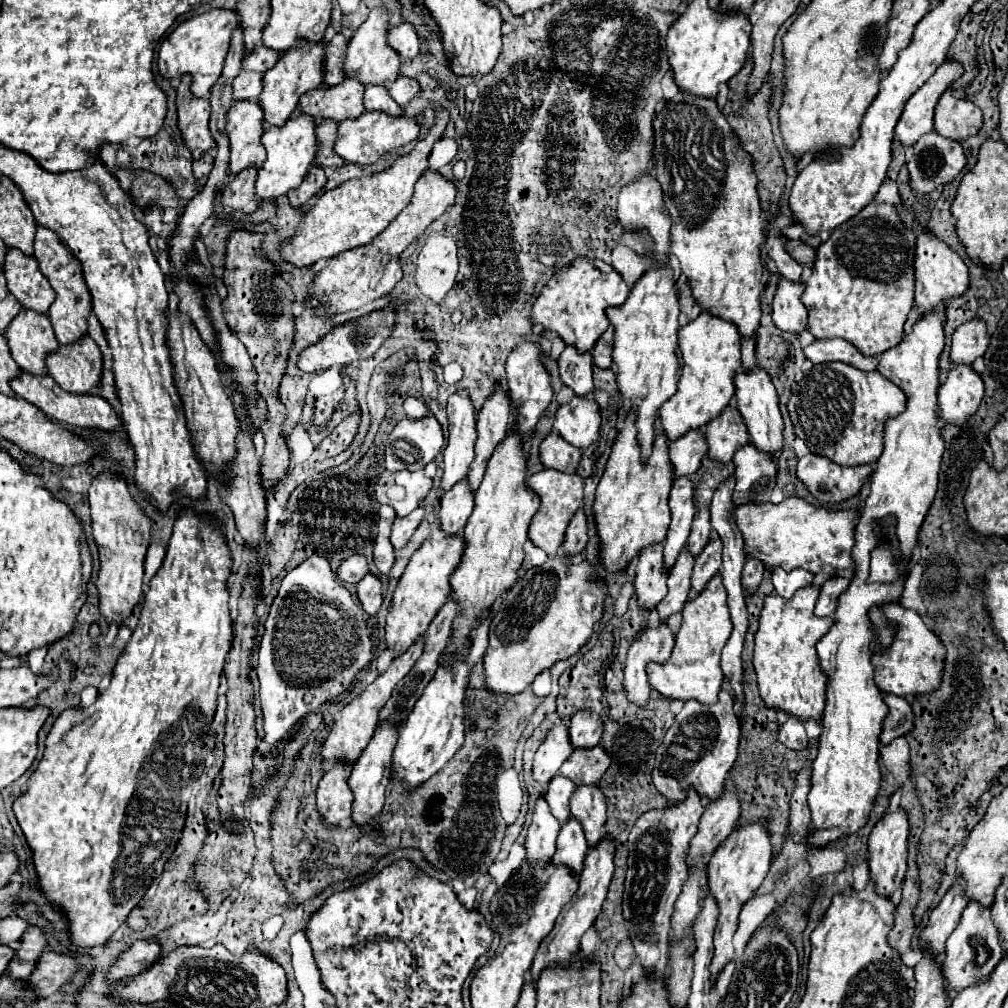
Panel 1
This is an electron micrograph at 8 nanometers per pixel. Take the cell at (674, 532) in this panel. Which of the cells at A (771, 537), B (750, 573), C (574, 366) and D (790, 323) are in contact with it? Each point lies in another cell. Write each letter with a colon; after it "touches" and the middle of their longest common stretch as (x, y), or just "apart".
A: apart
B: apart
C: apart
D: apart

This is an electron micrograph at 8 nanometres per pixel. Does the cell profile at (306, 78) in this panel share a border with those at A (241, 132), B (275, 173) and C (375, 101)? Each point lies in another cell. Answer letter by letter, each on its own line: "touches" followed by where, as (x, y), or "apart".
A: touches (262, 111)
B: touches (283, 123)
C: apart

